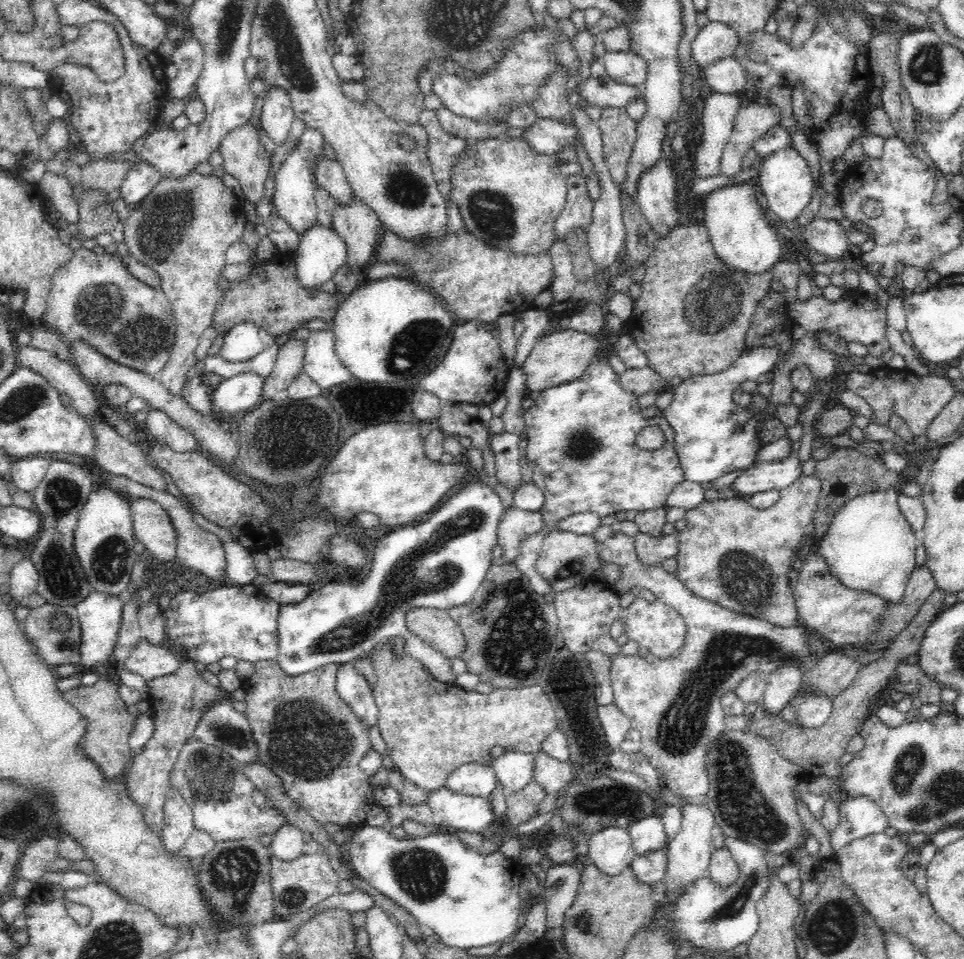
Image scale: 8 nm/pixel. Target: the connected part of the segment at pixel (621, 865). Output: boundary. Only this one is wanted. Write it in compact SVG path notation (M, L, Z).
M608 826L590 836L586 861L594 863L610 876L620 874L637 856L632 847L629 831Z

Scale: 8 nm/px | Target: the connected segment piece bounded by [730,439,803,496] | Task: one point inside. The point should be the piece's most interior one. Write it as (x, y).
(775, 475)

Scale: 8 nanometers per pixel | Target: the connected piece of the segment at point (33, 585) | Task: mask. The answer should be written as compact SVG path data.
M27 557L20 559L11 570L9 591L16 605L36 591L39 584L39 572L35 564Z

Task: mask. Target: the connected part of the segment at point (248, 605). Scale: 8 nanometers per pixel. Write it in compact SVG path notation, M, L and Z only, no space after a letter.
M228 584L205 594L179 589L163 610L163 617L171 644L182 648L190 659L207 665L219 662L224 656L234 656L238 661L254 663L277 658L277 612L280 606L264 593L246 596L238 590L238 585Z

